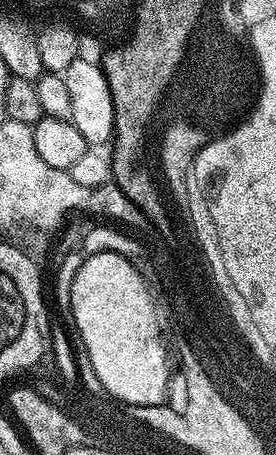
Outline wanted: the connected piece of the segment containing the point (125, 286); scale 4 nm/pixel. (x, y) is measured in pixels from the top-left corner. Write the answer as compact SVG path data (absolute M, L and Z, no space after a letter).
M105 252L97 253L86 257L83 264L76 272L76 278L72 283L71 294L71 310L76 318L74 331L79 332L79 336L83 339L83 348L87 351L87 356L91 359L91 368L94 379L99 380L102 386L109 390L110 394L116 400L123 401L124 404L140 404L141 406L153 406L164 401L167 394L167 352L163 349L163 344L159 341L159 332L155 329L155 308L151 305L153 298L152 289L149 287L148 281L143 281L143 276L134 268L136 266L130 259L118 256L117 253Z

